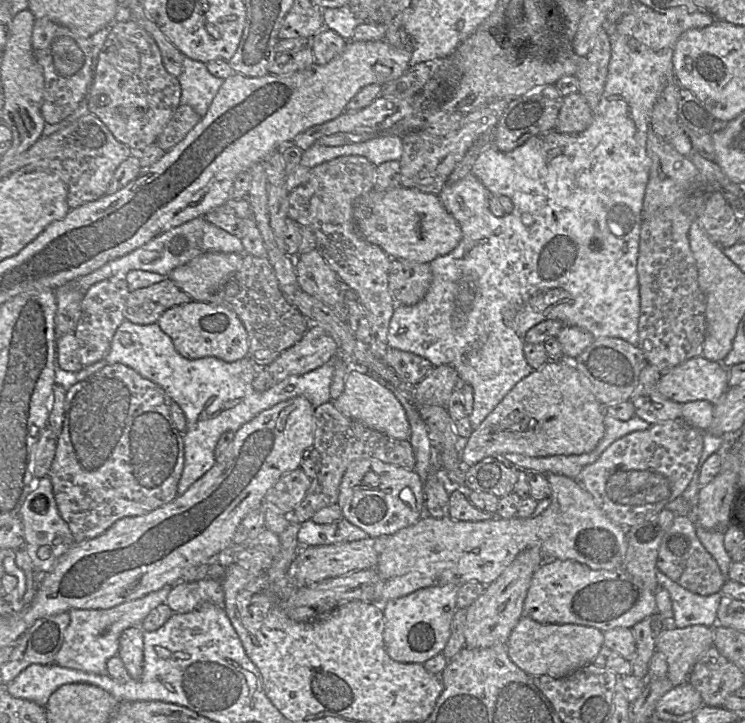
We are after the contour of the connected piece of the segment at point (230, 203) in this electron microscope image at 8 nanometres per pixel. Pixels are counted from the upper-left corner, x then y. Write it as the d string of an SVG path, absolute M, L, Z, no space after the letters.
M230 199L206 213L204 218L238 238L242 238L251 225L256 225L247 199Z

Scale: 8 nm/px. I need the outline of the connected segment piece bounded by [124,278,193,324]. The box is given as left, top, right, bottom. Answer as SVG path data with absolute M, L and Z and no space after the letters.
M171 279L129 291L124 317L135 324L153 324L167 309L193 301Z

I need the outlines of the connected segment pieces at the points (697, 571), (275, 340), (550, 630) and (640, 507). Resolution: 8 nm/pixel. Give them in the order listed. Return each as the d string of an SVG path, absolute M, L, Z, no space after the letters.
M675 516L659 547L657 568L683 588L701 596L721 591L725 577L696 535L692 517Z
M245 253L240 269L206 302L225 306L236 313L248 334L248 357L258 366L273 362L280 353L297 343L310 326L308 319L281 292L267 257Z
M522 616L508 642L510 659L532 676L548 675L562 678L593 663L604 646L604 633L595 628L576 624L543 624L527 616Z
M682 418L667 420L616 440L597 461L585 466L576 480L593 496L612 522L620 526L634 526L651 519L668 503L682 495L693 478L702 450L703 431L689 425Z

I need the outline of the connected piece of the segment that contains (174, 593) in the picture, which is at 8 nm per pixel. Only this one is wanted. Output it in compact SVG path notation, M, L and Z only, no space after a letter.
M205 578L195 582L178 582L173 585L165 603L174 613L188 613L205 604L223 607L221 580Z

